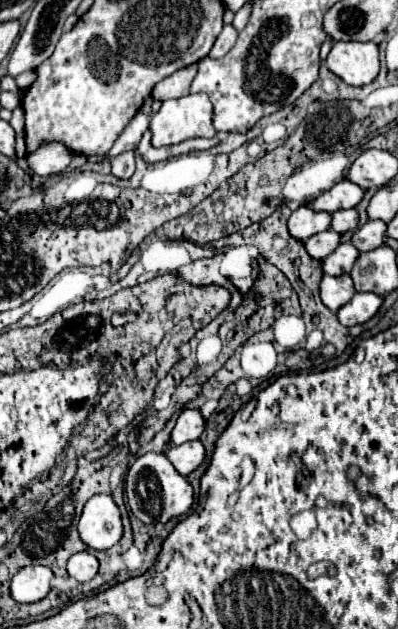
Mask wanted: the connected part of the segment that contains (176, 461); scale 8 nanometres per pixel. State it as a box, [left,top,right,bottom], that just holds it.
[166,440,206,476]

